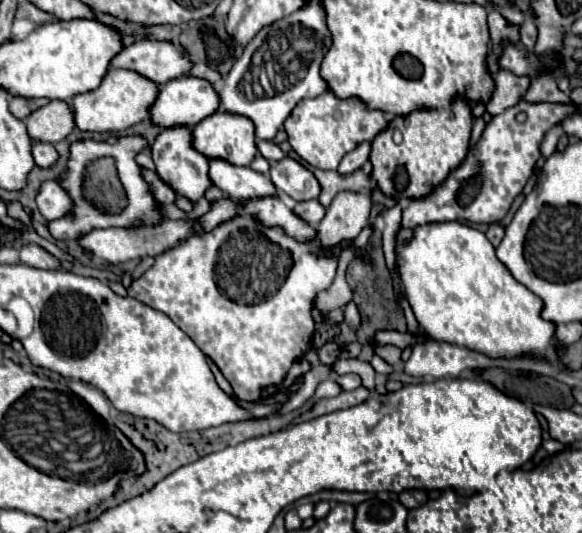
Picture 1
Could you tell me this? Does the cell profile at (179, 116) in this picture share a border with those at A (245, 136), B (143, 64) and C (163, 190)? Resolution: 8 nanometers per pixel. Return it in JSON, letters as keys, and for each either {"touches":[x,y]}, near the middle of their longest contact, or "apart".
{"A":{"touches":[205,117]},"B":{"touches":[173,79]},"C":"apart"}

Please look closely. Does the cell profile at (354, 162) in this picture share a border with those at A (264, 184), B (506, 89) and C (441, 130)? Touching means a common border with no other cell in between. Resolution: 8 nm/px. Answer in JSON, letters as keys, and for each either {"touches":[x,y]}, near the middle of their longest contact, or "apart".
{"A":"apart","B":"apart","C":{"touches":[370,152]}}

